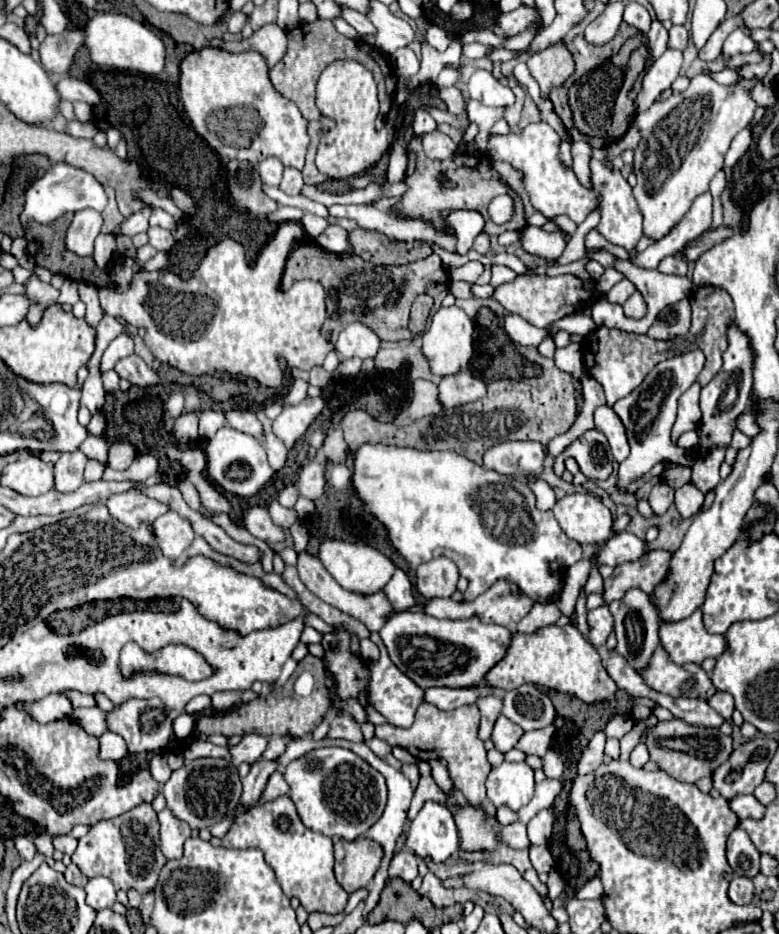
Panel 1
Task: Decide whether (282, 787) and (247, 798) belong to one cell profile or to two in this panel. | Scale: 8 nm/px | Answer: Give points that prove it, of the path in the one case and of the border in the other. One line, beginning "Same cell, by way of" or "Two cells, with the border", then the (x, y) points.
Two cells, with the border (255, 805), (266, 787), (268, 778), (278, 768)

